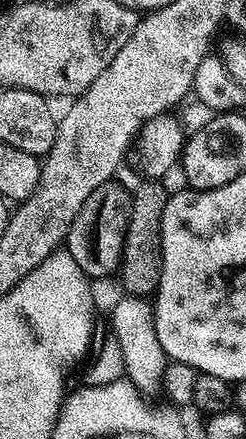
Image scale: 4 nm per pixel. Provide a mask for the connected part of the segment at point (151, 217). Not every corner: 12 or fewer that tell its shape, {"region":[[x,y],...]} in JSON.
{"region":[[133,187],[120,281],[146,298],[162,275],[168,190]]}

